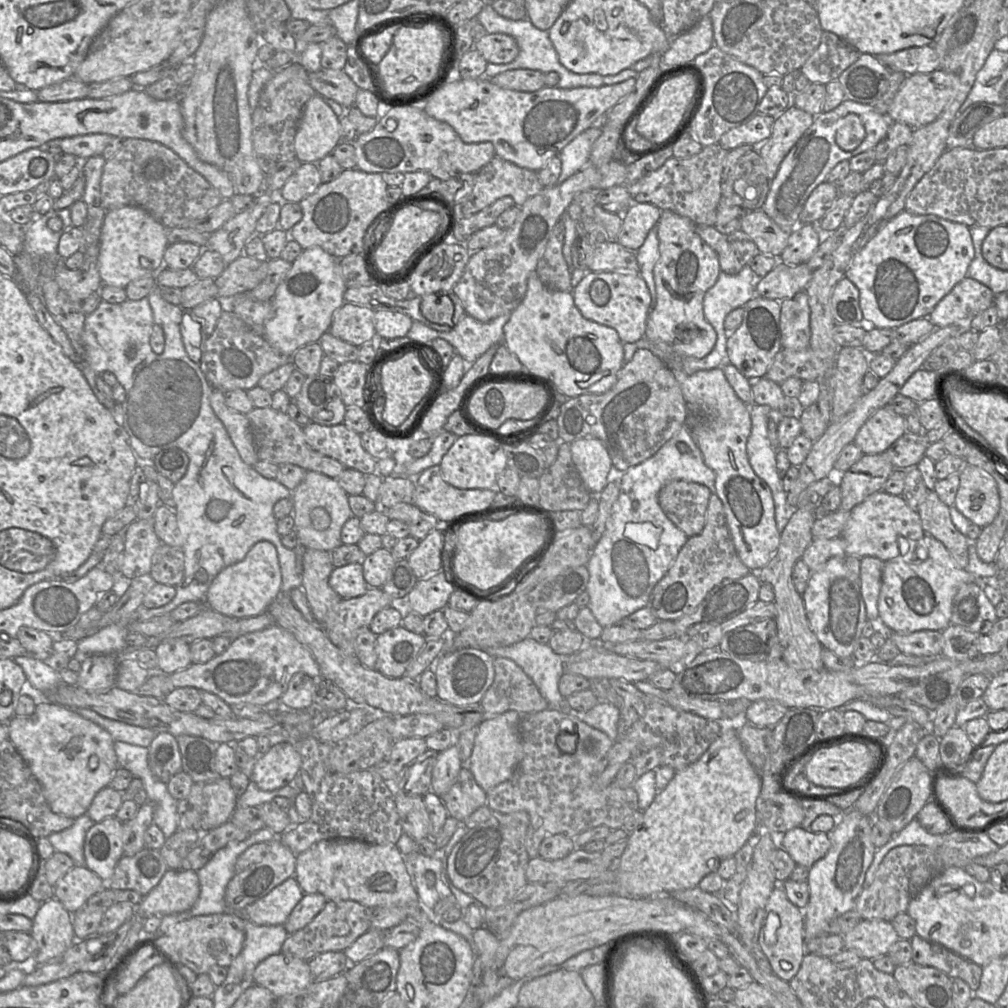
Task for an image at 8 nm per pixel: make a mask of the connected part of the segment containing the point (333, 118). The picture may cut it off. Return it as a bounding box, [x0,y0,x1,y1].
[295,94,341,163]

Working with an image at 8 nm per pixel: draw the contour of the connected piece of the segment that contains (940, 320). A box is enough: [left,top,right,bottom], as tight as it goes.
[927,277,995,328]

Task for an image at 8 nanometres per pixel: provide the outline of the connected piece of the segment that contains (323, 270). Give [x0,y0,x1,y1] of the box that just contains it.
[263,247,346,358]

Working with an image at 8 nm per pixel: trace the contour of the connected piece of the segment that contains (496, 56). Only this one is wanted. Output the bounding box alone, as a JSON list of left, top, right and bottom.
[474,34,519,64]

